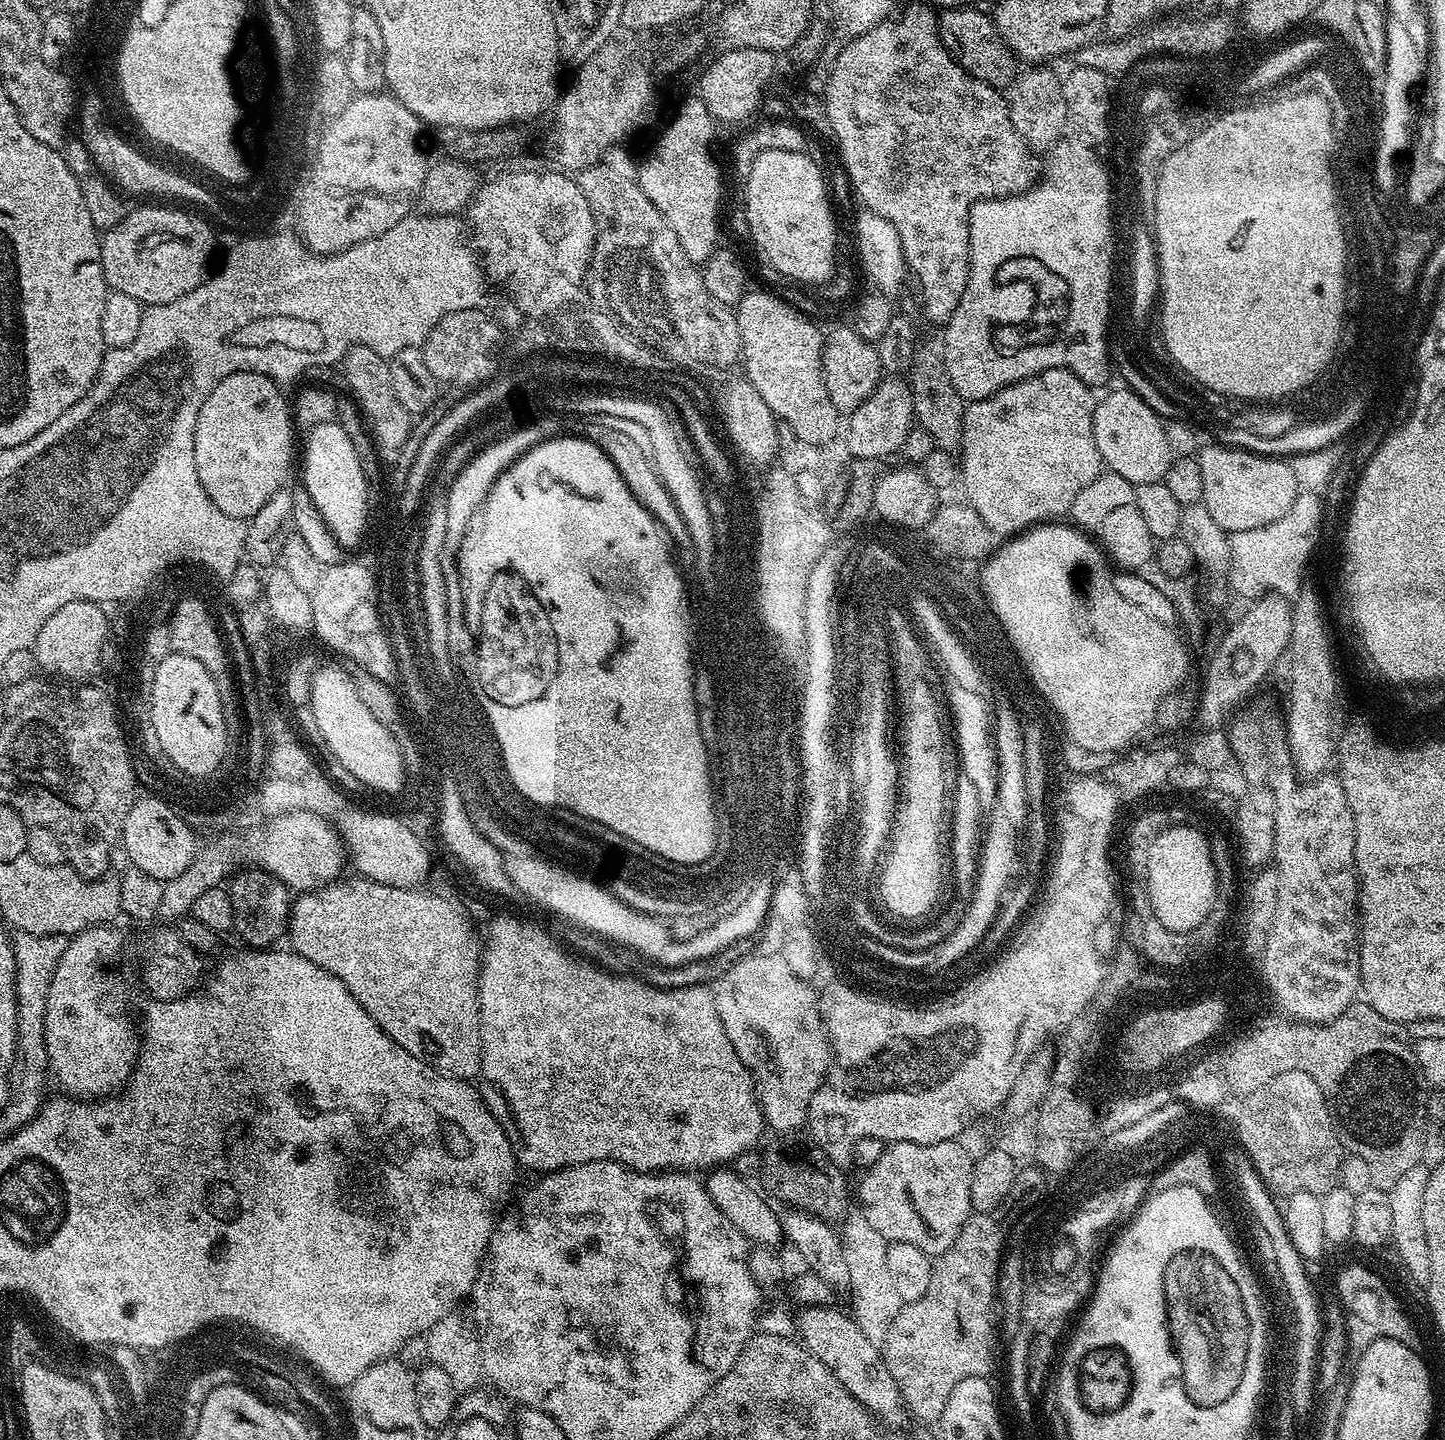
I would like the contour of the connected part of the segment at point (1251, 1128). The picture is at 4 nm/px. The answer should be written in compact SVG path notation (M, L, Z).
M1292 1072L1291 1075L1281 1076L1280 1080L1273 1081L1268 1088L1252 1096L1241 1116L1240 1134L1256 1162L1260 1181L1277 1197L1287 1198L1295 1192L1323 1194L1337 1183L1342 1161L1342 1141L1326 1098L1322 1090L1318 1090L1318 1084L1312 1083L1310 1074L1304 1076L1300 1072Z

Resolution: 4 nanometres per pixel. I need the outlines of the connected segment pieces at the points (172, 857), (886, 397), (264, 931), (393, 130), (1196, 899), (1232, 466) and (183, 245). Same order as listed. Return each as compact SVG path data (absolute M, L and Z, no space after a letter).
M148 800L140 803L139 807L128 816L127 841L124 848L130 854L132 867L146 870L150 878L158 878L161 882L176 880L180 875L188 872L190 862L196 856L198 843L192 833L193 825L177 815L171 814L163 804Z
M881 379L876 388L852 412L847 413L848 425L843 425L842 440L848 447L848 456L857 460L880 462L883 456L896 456L902 442L906 442L906 434L914 426L911 404L911 390L903 379Z
M245 867L231 877L227 885L230 898L234 902L235 935L245 940L247 947L252 950L268 950L279 936L283 937L288 931L288 917L292 915L294 903L293 893L274 874L262 868Z
M387 91L366 92L366 99L356 100L343 112L340 120L335 120L324 136L322 162L314 183L308 185L308 196L304 196L300 208L300 224L308 245L321 254L341 252L366 238L374 238L390 226L402 222L410 214L408 199L415 197L426 178L430 163L420 149L420 128L422 122L395 96Z
M1177 823L1166 827L1148 840L1144 886L1154 918L1158 918L1170 931L1194 930L1210 914L1212 905L1218 899L1218 893L1212 888L1212 868L1208 856L1205 855L1204 842L1195 832L1184 831Z
M1211 444L1201 448L1198 453L1202 472L1200 500L1206 510L1210 510L1210 518L1214 518L1214 522L1218 522L1225 532L1231 534L1266 526L1290 510L1298 489L1287 459L1246 452L1240 446L1223 448L1220 444Z
M136 208L125 214L118 226L103 233L100 261L104 281L111 291L130 294L130 298L138 298L140 304L151 306L181 300L183 296L190 294L196 280L200 278L200 272L203 272L208 251L209 234L204 218L191 216L188 212L179 212L176 208Z

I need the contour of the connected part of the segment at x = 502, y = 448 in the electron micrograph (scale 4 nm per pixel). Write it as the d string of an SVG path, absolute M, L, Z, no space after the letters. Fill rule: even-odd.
M541 420L539 424L536 424L533 428L528 428L526 432L517 433L516 436L511 436L508 440L501 441L500 444L493 445L488 449L488 452L482 454L478 453L473 455L472 459L468 461L465 467L454 478L453 484L449 486L449 497L446 498L446 538L442 542L442 554L440 555L440 565L442 566L442 582L446 582L446 618L451 623L451 633L447 635L449 648L452 648L453 657L459 660L467 671L475 671L478 666L478 654L476 653L478 644L468 644L468 640L476 641L474 634L470 634L470 630L464 632L466 626L466 610L464 609L464 603L462 602L462 582L460 581L460 575L458 574L458 558L456 557L460 553L460 547L462 546L462 538L466 534L466 526L470 522L470 518L474 514L474 510L478 510L478 506L482 506L484 499L490 494L490 490L498 482L498 478L506 471L516 459L528 452L534 446L541 444L543 440L549 439L550 425Z

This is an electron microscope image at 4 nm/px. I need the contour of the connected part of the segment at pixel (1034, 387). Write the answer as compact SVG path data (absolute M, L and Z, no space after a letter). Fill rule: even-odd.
M1047 368L1038 374L1034 374L1025 380L1019 380L1016 384L1007 384L1004 388L998 389L994 395L988 396L985 400L971 401L963 409L963 420L961 422L961 436L958 447L958 480L962 485L964 483L964 492L967 503L972 505L972 509L982 518L982 522L988 527L989 533L993 537L1004 536L1000 538L1011 538L1041 522L1052 522L1063 514L1071 513L1074 498L1094 478L1099 476L1102 471L1100 455L1094 446L1094 436L1092 434L1092 410L1094 407L1093 389L1079 380L1076 375L1065 368Z

